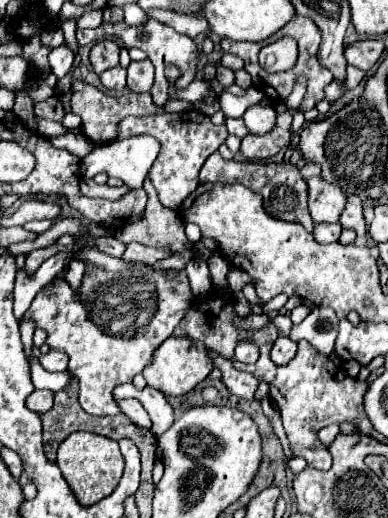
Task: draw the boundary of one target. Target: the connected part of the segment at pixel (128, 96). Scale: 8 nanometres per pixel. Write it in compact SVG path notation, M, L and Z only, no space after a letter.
M74 81L72 85L72 111L78 113L82 117L82 133L92 141L92 143L110 143L116 135L116 125L120 123L120 119L128 117L128 115L154 115L154 113L182 113L182 111L190 111L194 109L192 103L188 101L168 101L164 107L158 107L150 93L124 93L118 97L106 95L104 91L84 83L84 81Z

